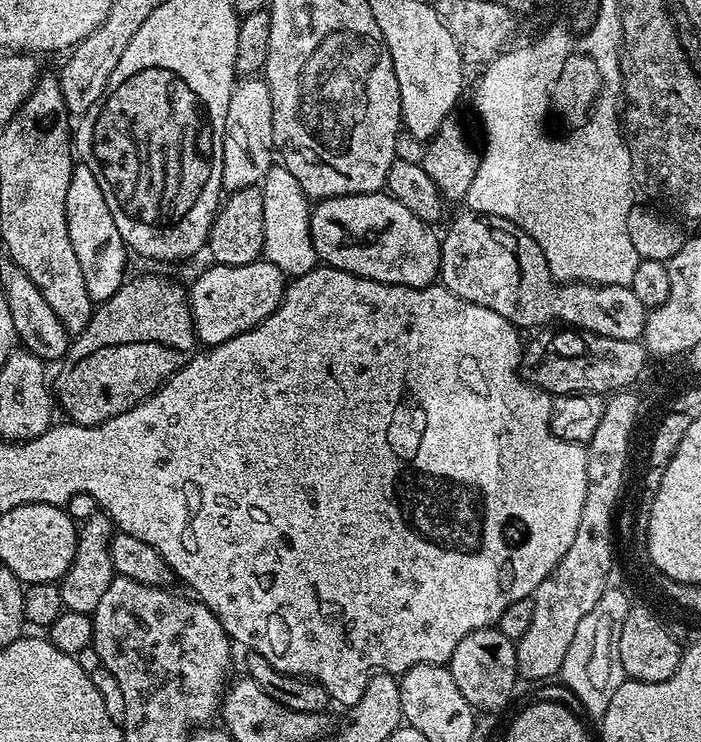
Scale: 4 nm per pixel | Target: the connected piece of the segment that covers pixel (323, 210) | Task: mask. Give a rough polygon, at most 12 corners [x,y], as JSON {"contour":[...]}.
{"contour":[[387,191],[311,209],[327,267],[426,288],[441,237]]}

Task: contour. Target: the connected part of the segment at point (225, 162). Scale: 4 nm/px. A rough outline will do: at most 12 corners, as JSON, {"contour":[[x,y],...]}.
{"contour":[[267,79],[226,106],[222,189],[255,188],[273,165]]}

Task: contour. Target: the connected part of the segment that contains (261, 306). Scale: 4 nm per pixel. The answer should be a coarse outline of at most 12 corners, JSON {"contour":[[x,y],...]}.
{"contour":[[265,258],[213,263],[190,284],[196,339],[221,344],[284,300]]}

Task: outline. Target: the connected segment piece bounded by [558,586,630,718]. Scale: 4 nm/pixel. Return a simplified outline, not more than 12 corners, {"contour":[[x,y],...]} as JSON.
{"contour":[[615,586],[578,622],[558,676],[602,718],[626,679]]}

